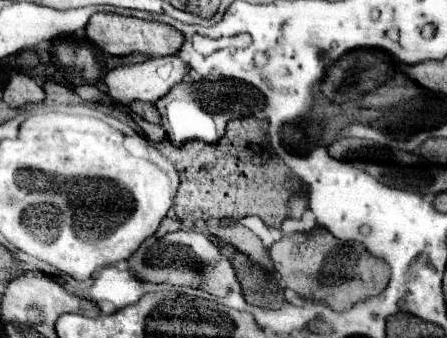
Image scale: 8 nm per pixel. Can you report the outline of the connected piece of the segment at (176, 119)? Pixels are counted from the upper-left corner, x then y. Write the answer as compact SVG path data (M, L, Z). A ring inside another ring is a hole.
M219 79L219 81L193 81L193 83L177 83L165 97L155 103L161 113L161 127L167 133L167 139L179 147L185 141L199 139L205 143L217 143L225 125L231 119L259 115L263 109L263 95L259 89L239 81L239 79Z

